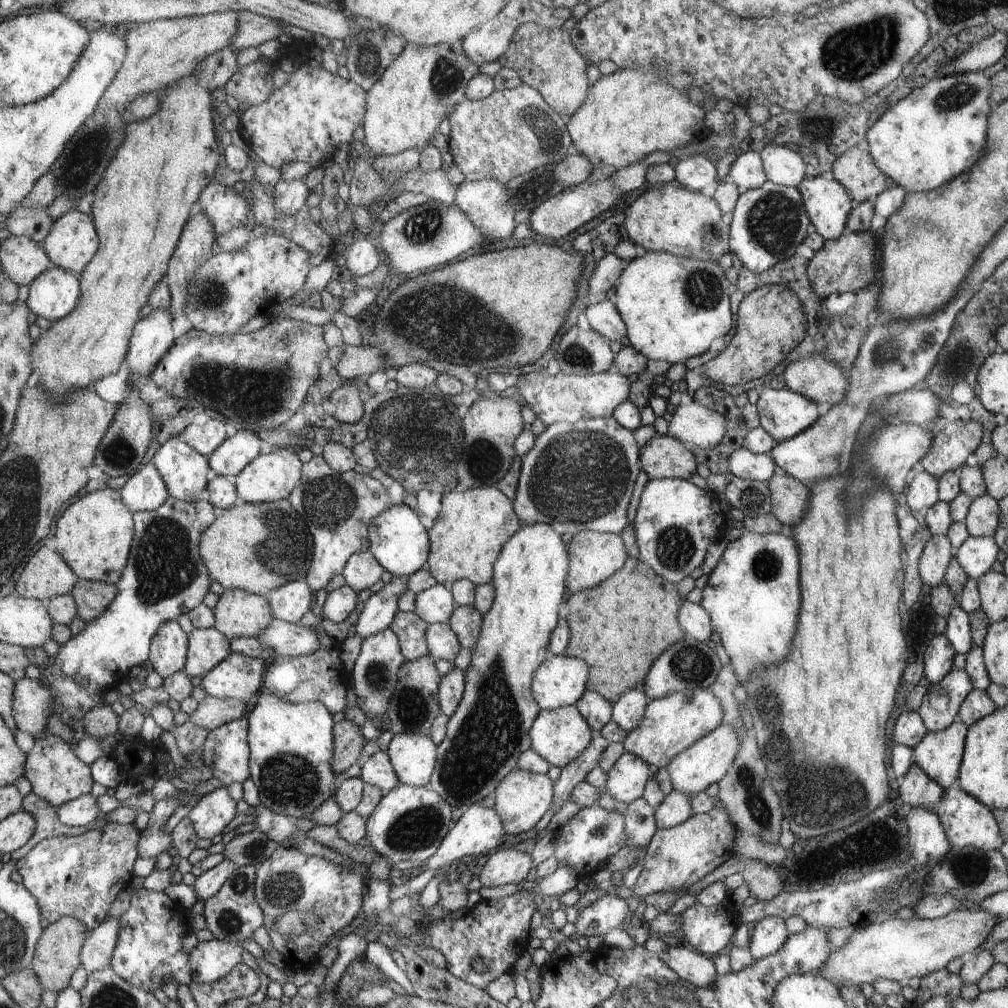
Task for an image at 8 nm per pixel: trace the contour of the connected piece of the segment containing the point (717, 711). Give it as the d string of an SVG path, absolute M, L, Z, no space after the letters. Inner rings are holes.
M696 689L694 691L684 690L676 694L670 694L666 698L649 700L644 718L640 724L628 732L622 746L625 752L637 755L656 770L669 765L682 750L689 749L698 740L705 738L708 734L722 725L722 704L716 698L711 689Z

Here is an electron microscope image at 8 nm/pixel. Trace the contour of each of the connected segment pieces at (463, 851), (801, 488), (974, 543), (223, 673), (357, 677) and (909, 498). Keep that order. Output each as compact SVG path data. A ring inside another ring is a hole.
M471 805L463 810L462 816L454 824L449 834L446 834L445 841L441 843L440 849L425 863L421 870L438 870L444 866L455 867L458 860L466 858L474 860L490 854L502 844L505 830L502 830L501 816L493 808L484 808L482 805Z
M775 473L767 484L771 492L772 516L780 520L784 530L796 526L802 514L806 514L810 500L808 487L788 474L777 476Z
M970 536L955 550L954 558L958 560L958 564L962 566L966 576L976 581L980 576L992 570L999 552L1000 549L992 537Z
M232 652L229 657L217 665L209 674L202 677L201 688L208 696L226 700L248 700L260 690L264 662L258 657L248 657Z
M390 628L364 638L361 649L350 678L354 679L354 693L362 700L361 709L364 715L372 720L377 729L380 729L382 718L385 718L386 710L389 710L389 703L393 699L394 690L397 690L401 667L406 662L405 656L401 651L400 640Z
M925 471L913 474L906 494L906 504L913 510L925 512L939 502L938 482Z

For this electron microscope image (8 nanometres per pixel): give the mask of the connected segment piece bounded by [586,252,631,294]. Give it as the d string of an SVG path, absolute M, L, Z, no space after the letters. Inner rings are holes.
M610 252L596 264L590 280L586 294L598 294L598 292L607 292L616 285L622 270L630 264L631 260L622 260L615 253Z

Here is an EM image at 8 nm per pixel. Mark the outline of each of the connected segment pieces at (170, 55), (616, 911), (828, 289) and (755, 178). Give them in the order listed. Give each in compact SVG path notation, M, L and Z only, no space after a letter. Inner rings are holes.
M225 11L128 24L126 39L129 52L124 65L102 98L97 112L78 130L62 156L54 162L52 174L56 182L56 195L66 196L74 203L81 196L91 200L110 165L110 158L125 142L128 124L122 119L122 112L126 106L141 95L151 98L159 96L168 86L175 86L182 78L189 77L210 55L226 46L230 47L241 32L240 18L240 11Z
M606 893L602 898L590 904L578 912L578 918L574 923L578 936L590 938L593 942L608 933L611 929L617 929L626 918L629 907L626 900Z
M871 231L864 233L844 232L838 239L829 239L807 265L807 276L815 294L825 299L832 294L843 294L863 290L874 280L876 272L876 235Z
M752 151L734 160L729 175L736 186L744 186L748 190L759 188L768 181L760 154Z

